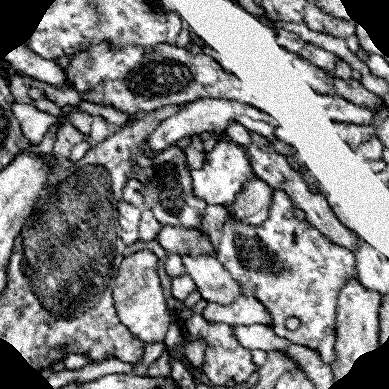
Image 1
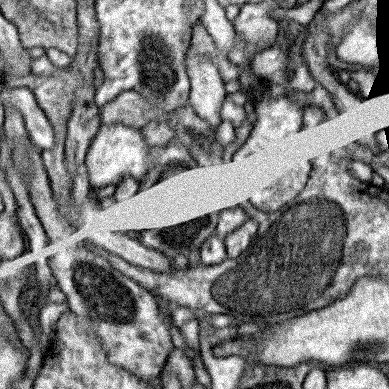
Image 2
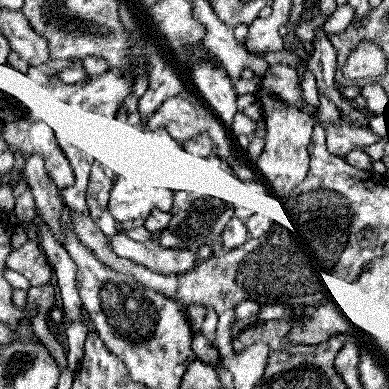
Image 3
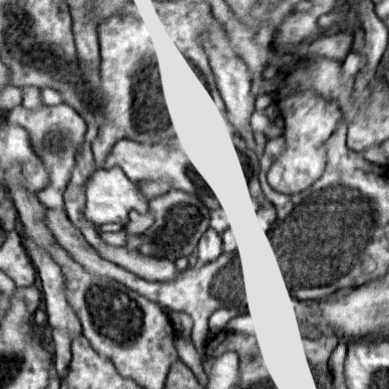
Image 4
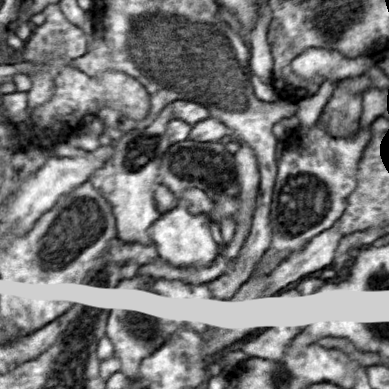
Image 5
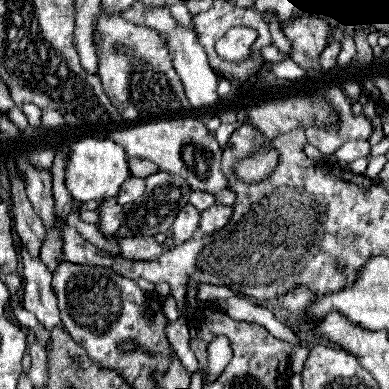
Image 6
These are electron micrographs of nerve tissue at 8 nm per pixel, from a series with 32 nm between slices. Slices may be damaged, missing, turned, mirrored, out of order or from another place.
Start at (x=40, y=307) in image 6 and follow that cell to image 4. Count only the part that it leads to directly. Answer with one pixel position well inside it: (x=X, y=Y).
(x=61, y=316)

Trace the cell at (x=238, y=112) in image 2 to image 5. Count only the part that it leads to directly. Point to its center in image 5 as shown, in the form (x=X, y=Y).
(x=88, y=141)

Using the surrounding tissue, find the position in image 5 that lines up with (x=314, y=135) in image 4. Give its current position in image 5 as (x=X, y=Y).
(x=86, y=86)

